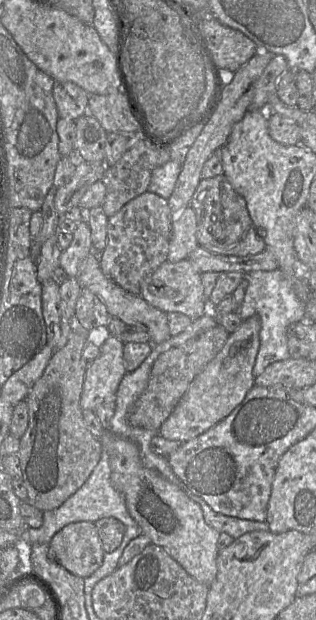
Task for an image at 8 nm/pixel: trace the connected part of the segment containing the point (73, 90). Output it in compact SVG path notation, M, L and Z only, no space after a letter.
M55 81L53 98L60 118L75 121L88 113L89 94L73 82Z

